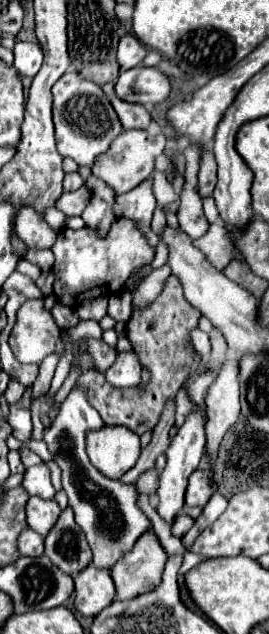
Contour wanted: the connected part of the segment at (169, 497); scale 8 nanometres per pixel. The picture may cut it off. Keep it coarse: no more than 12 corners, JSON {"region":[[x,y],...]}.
{"region":[[201,414],[187,416],[159,476],[157,514],[173,524],[205,452]]}

